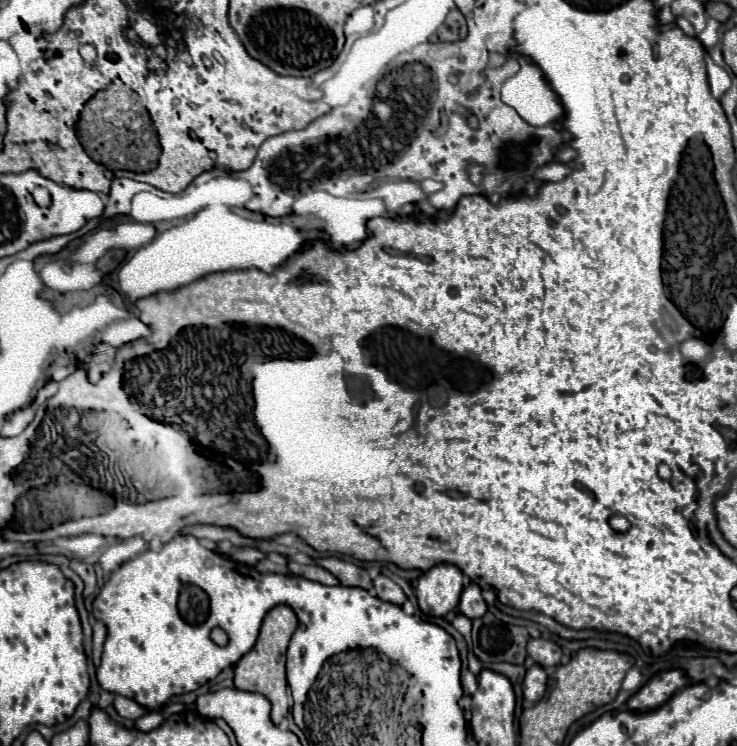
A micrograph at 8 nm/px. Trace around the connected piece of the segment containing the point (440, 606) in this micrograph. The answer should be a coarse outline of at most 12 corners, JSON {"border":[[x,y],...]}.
{"border":[[442,563],[416,589],[422,613],[442,617],[458,605],[462,571]]}

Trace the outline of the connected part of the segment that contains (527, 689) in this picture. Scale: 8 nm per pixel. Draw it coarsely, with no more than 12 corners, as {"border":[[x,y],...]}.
{"border":[[540,665],[526,671],[524,699],[536,703],[546,691],[546,671]]}

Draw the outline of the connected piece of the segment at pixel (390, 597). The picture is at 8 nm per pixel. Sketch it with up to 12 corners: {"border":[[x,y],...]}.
{"border":[[386,575],[374,579],[378,599],[402,605],[404,591]]}

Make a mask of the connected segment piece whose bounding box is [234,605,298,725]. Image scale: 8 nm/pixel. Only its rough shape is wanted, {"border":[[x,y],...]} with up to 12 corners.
{"border":[[288,605],[264,617],[256,647],[234,665],[236,689],[264,695],[276,725],[290,709]]}

